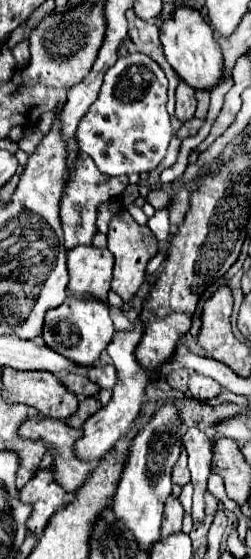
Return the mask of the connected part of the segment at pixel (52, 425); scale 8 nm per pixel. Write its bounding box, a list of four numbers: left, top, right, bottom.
[19,418,97,494]

